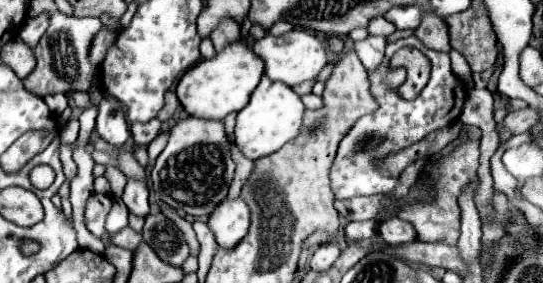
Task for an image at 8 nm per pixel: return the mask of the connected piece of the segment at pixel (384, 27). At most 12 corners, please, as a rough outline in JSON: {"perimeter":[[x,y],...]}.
{"perimeter":[[375,17],[367,25],[371,35],[391,35],[395,27],[385,17]]}

